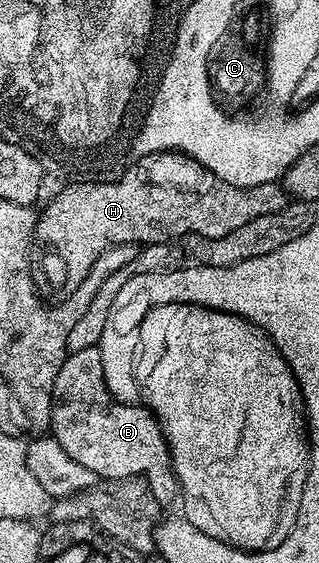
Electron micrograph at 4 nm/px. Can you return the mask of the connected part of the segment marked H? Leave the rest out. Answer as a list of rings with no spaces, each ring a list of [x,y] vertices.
[[[153,152],[151,156],[145,156],[142,160],[138,160],[131,165],[131,167],[127,169],[125,175],[120,179],[113,180],[107,184],[70,182],[65,186],[67,188],[64,189],[43,212],[40,212],[34,226],[34,234],[30,237],[30,276],[34,280],[34,291],[46,302],[61,302],[67,300],[80,286],[80,282],[84,282],[84,278],[92,270],[96,258],[100,258],[100,254],[104,254],[104,250],[108,250],[112,246],[116,246],[117,244],[166,246],[171,242],[177,241],[174,240],[177,236],[186,236],[189,232],[194,236],[203,236],[207,242],[213,242],[220,238],[224,238],[228,234],[232,234],[232,230],[236,230],[239,226],[244,226],[244,222],[252,222],[252,218],[264,218],[264,214],[276,214],[278,210],[284,210],[288,203],[288,193],[281,183],[275,182],[252,186],[251,188],[237,188],[228,182],[224,182],[220,178],[216,178],[216,174],[212,174],[212,170],[208,170],[200,162],[196,162],[190,156],[184,155],[183,152]]]

